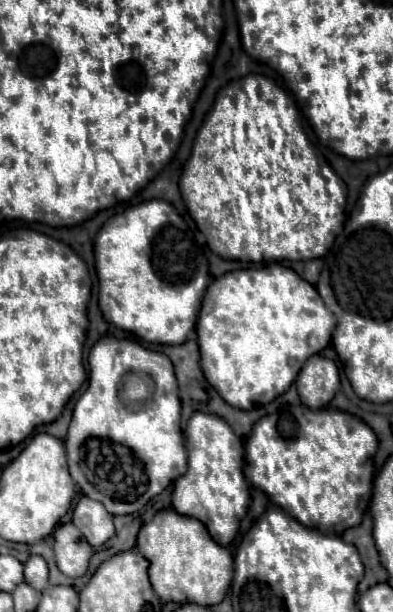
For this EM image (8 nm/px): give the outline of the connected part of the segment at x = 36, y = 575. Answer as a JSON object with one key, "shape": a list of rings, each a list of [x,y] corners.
{"shape":[[[34,554],[26,560],[24,580],[36,590],[44,590],[48,586],[48,566],[46,566],[46,560],[42,556]]]}

